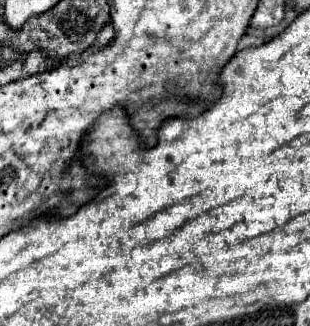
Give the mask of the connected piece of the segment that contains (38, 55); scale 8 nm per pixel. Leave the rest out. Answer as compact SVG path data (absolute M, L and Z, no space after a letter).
M32 51L32 53L26 57L24 67L26 67L26 71L28 71L30 75L34 75L34 73L38 73L38 71L50 69L50 67L52 67L52 61L50 61L42 51Z

